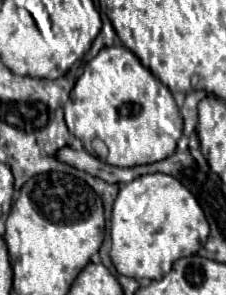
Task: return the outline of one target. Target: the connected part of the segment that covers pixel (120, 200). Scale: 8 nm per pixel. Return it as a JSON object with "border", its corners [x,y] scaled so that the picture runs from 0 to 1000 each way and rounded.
{"border":[[[628,593],[531,634],[496,715],[487,871],[531,932],[584,946],[708,946],[779,878],[841,871],[912,824],[920,749],[867,668],[761,593]]]}

